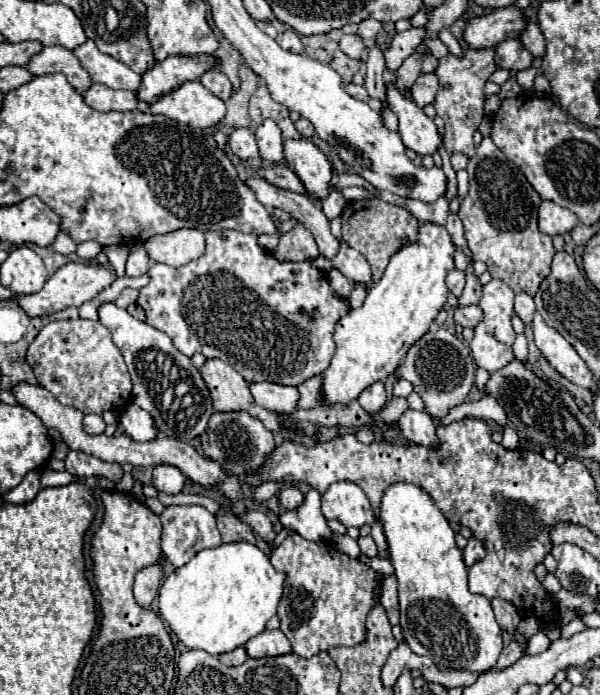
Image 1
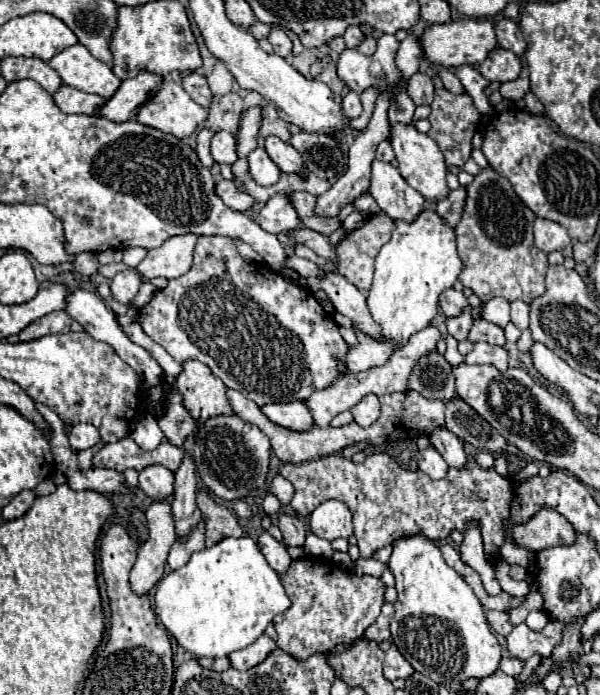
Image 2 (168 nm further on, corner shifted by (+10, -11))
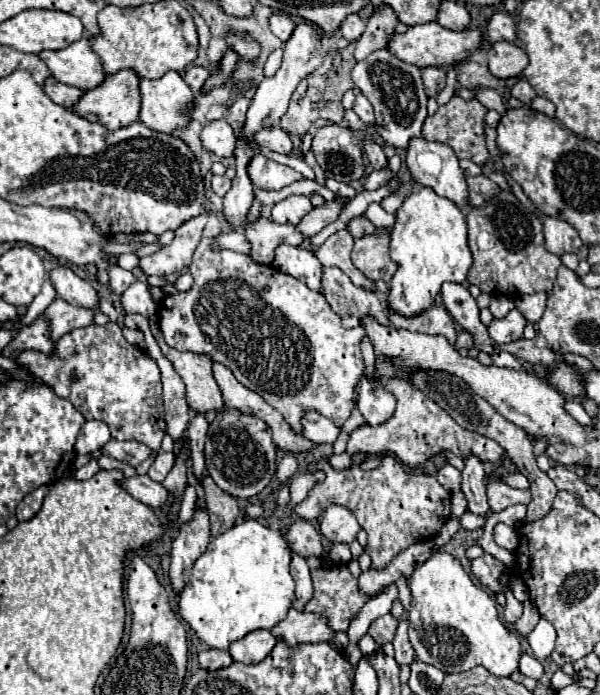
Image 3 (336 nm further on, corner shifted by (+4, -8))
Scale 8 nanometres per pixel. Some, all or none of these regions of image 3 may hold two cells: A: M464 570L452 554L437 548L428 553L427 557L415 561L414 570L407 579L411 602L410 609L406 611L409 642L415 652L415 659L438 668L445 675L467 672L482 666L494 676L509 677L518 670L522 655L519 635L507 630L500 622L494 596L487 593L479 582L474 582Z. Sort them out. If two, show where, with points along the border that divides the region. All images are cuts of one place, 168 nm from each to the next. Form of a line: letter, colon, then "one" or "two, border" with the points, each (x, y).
A: one

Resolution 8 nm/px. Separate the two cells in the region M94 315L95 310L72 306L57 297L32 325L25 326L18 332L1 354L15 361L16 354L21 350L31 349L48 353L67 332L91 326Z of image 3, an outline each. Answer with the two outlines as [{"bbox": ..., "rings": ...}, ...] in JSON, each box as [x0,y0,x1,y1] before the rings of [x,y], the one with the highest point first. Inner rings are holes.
[{"bbox":[43,297,95,343],"rings":[[[60,297],[54,299],[43,312],[43,318],[49,326],[49,338],[55,343],[75,328],[91,326],[94,315],[95,310],[72,306]]]},{"bbox":[2,315,55,361],"rings":[[[43,315],[30,326],[25,326],[14,337],[14,340],[2,350],[2,356],[6,356],[15,361],[16,354],[21,350],[40,350],[48,353],[54,348],[55,342],[49,338],[49,326]]]}]

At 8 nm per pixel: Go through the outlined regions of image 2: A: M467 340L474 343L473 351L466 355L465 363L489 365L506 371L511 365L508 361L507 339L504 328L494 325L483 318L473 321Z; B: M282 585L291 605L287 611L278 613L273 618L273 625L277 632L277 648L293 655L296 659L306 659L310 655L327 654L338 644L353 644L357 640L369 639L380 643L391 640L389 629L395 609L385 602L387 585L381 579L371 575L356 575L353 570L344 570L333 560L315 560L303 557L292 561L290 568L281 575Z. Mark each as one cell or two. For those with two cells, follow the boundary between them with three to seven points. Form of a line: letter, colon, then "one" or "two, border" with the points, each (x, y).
A: two, border (474, 344), (478, 341), (484, 341), (505, 347)
B: two, border (385, 602), (381, 606), (379, 615), (363, 631), (361, 637)

